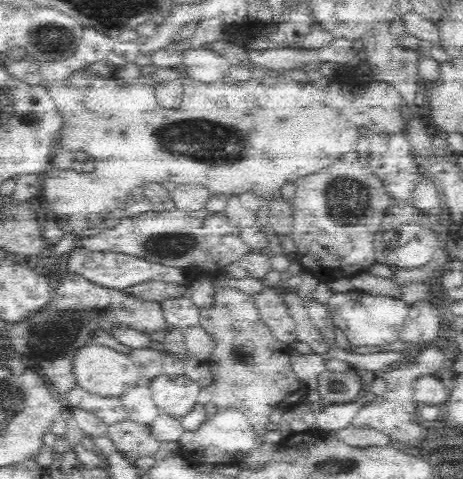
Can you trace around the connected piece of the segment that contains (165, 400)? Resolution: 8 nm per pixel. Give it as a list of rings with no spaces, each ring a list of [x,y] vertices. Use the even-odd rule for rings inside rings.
[[[160,373],[148,383],[157,409],[179,419],[197,403],[200,386],[185,374],[173,377]]]

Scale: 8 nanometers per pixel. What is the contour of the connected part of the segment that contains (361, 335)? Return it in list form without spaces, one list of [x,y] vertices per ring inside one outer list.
[[[353,291],[349,296],[334,293],[328,298],[327,308],[330,311],[330,322],[333,328],[340,330],[351,346],[362,345],[364,348],[368,346],[382,348],[392,344],[397,339],[397,334],[403,327],[410,310],[401,301],[366,295],[361,291]]]

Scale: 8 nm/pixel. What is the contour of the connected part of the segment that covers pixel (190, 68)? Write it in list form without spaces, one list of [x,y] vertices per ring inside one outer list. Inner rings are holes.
[[[189,46],[182,52],[184,73],[200,82],[218,82],[228,76],[230,60],[210,49]]]

